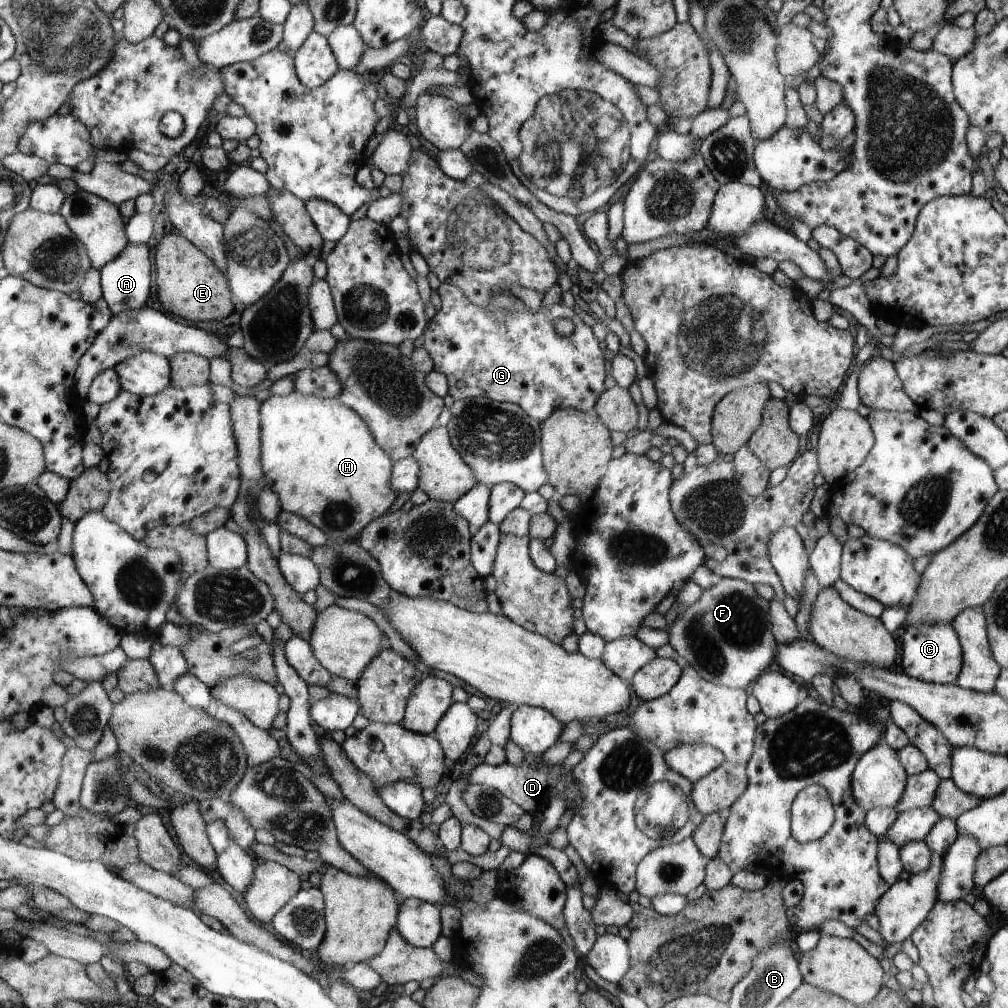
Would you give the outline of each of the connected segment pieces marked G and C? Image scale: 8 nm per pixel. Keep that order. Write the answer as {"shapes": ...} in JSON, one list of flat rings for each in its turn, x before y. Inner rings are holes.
{"shapes":[[[442,283,437,292,441,299,441,308,433,312,431,325,424,331,423,347,435,362,433,369,446,376,448,394,454,400,488,397,493,401,516,403,538,422,546,421,556,409,570,407,588,413,594,404,598,404,600,396,606,390,605,352,602,352,600,340,593,330,588,328,574,309,556,304,550,308,541,306,538,312,533,312,523,304,523,308,512,315,501,307,483,309,473,303,463,290,448,283],[560,317,568,318,574,323,571,336,562,337,554,331,554,320]],[[951,624,914,625,902,634,902,672,927,683,957,683,962,666,962,649]]]}

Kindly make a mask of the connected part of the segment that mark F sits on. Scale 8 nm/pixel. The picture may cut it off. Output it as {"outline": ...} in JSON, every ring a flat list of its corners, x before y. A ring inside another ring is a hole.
{"outline":[[721,577,710,588,703,590,703,596,691,604,670,628,666,628,670,643,682,662,699,671,712,684,731,689,744,689,768,670,774,661,777,642,771,631,769,602,758,596,753,584,740,579]]}

